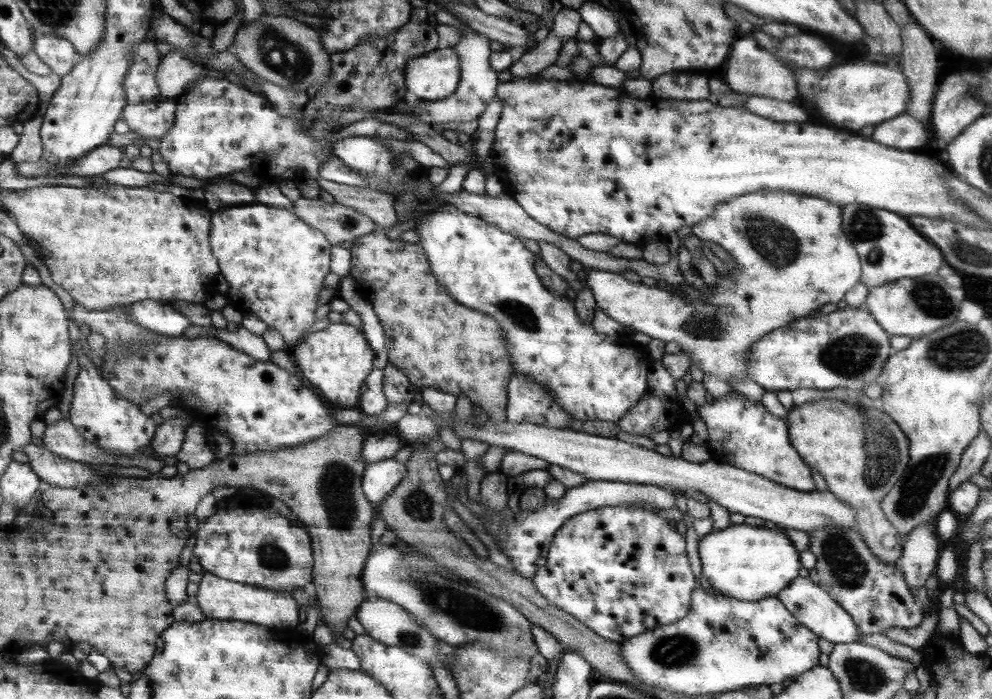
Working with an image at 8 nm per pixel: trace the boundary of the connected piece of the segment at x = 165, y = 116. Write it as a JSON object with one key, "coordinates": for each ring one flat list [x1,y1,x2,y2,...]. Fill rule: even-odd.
{"coordinates":[[164,98,148,103,128,104,123,109,122,119,133,133,138,133,145,140,147,138,155,138,159,143,163,139,163,136,167,135,169,130,174,127,177,111,178,106,176,101]]}

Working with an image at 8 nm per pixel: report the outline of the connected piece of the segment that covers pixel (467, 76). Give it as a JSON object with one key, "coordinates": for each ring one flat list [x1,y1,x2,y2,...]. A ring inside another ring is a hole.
{"coordinates":[[460,22,459,27,457,28,460,30,460,33,462,36,460,36,460,41,454,45,454,49,458,53,458,59,461,61,461,79,458,84,457,90,454,92,453,95,449,95,446,99,441,99,441,100,435,100,435,101,425,101,425,100,416,100,416,99,411,99,411,100,402,100,400,102,397,102,395,105,392,105,391,108,392,110,386,110,385,111,393,111,394,113,403,113,404,115,407,115,408,117,411,117,413,120,418,120,419,122,428,124,429,126,432,126,433,123,446,123,446,122,469,122,469,120,473,120,479,116,479,113,484,109,484,106,493,98,496,96,496,86,498,85,498,80,497,80,497,73,490,67,488,58,489,55,492,53,489,50,489,43,490,41,487,40,485,37,482,37,481,35,478,35,475,31,473,31,471,28,469,28,467,25,464,24,464,22]]}

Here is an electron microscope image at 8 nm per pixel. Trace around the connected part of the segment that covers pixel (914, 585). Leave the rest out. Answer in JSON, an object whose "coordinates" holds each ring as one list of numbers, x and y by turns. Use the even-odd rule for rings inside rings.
{"coordinates":[[922,524,904,538,903,553,895,564,909,592,916,594,925,580,933,575,939,557,938,540,933,524]]}

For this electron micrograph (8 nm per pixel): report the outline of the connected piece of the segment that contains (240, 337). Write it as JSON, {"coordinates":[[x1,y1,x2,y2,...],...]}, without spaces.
{"coordinates":[[203,327,207,337,215,337,216,339,225,341,235,348,241,349,249,356,255,357,257,360,270,362,272,350,269,348,267,341,263,336,255,335,241,328,239,332,229,332,227,329,215,329,211,333]]}

